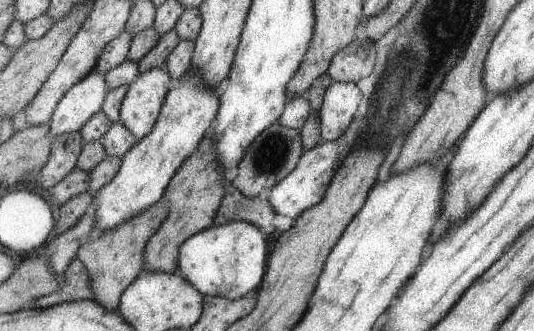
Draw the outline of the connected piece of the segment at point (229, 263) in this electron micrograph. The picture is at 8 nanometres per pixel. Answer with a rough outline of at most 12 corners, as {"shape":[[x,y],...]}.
{"shape":[[211,226],[185,241],[179,272],[204,296],[259,290],[266,231]]}

